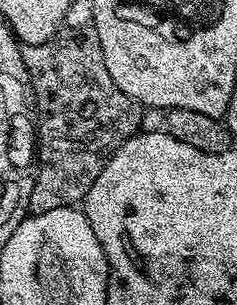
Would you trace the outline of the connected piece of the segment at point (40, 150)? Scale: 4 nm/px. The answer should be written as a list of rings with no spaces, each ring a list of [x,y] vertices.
[[[90,28],[60,31],[45,43],[26,46],[23,62],[33,94],[33,109],[37,114],[37,168],[33,173],[35,189],[29,195],[27,208],[31,213],[44,213],[57,211],[57,207],[78,206],[86,198],[89,187],[93,187],[93,179],[101,175],[107,160],[128,139],[140,132],[144,106],[125,95],[125,91],[113,83],[113,75],[105,71],[101,43]]]

